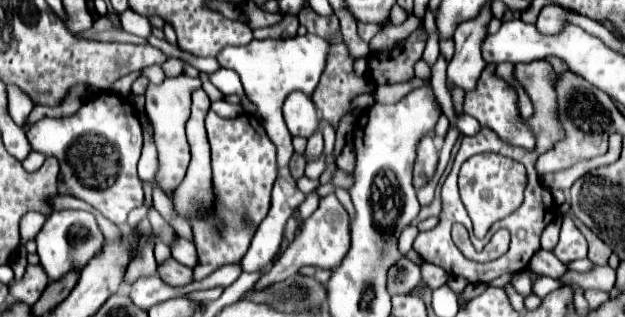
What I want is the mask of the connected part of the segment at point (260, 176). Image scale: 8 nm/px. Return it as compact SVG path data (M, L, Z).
M210 110L206 116L206 132L212 146L214 218L198 216L190 222L194 246L198 250L198 264L192 268L192 278L196 282L226 264L236 264L242 260L258 224L268 214L272 184L278 176L276 146L266 136L266 130L254 114L240 114L228 120Z

